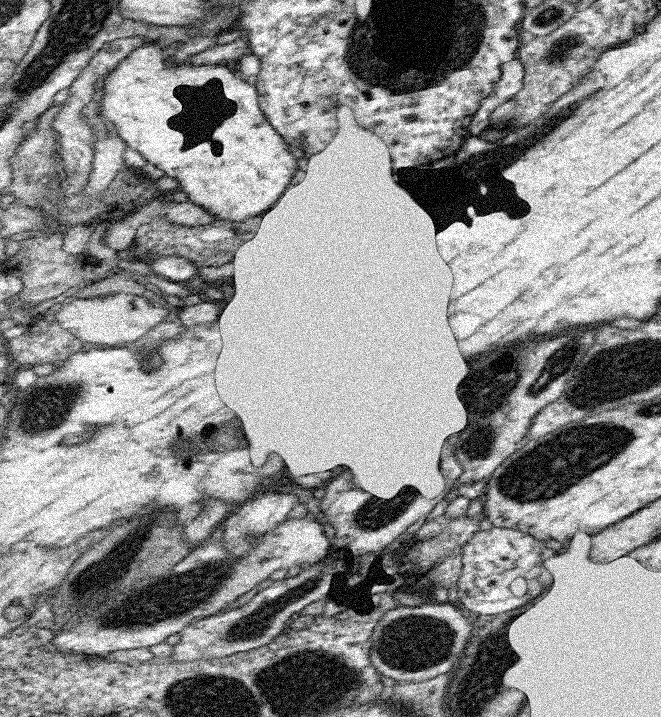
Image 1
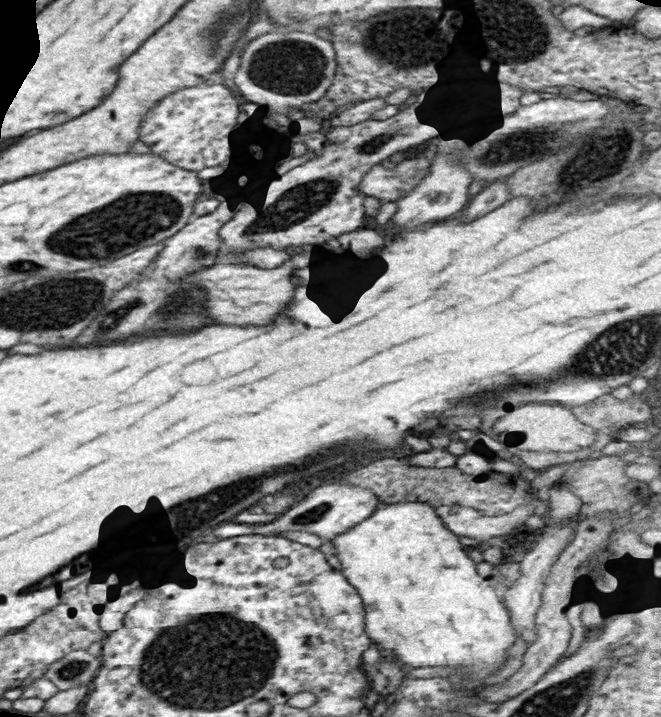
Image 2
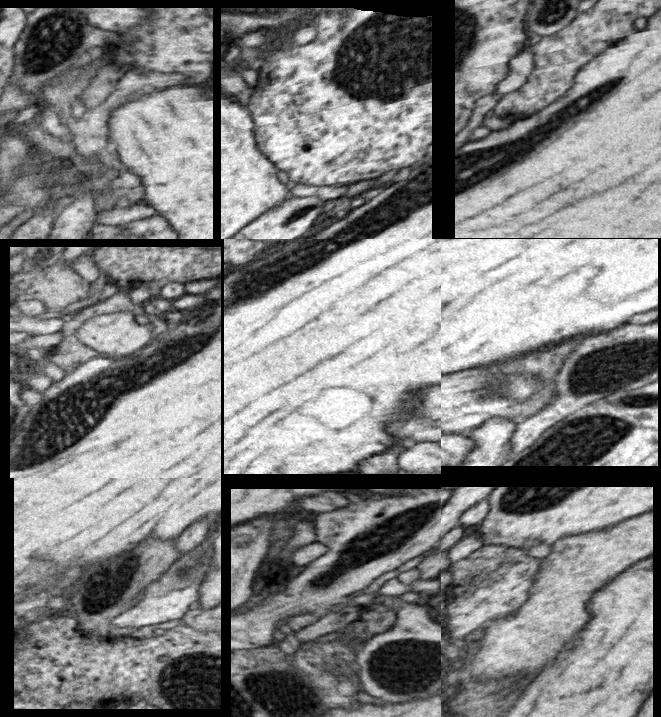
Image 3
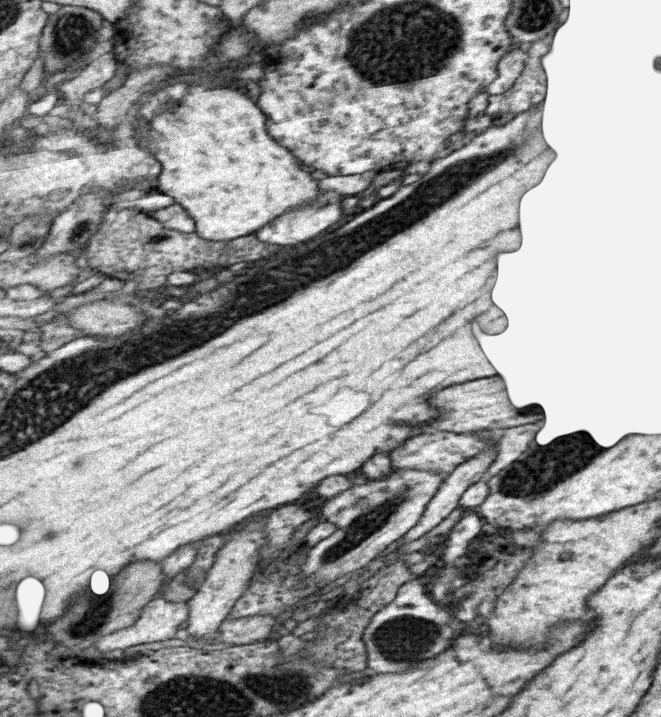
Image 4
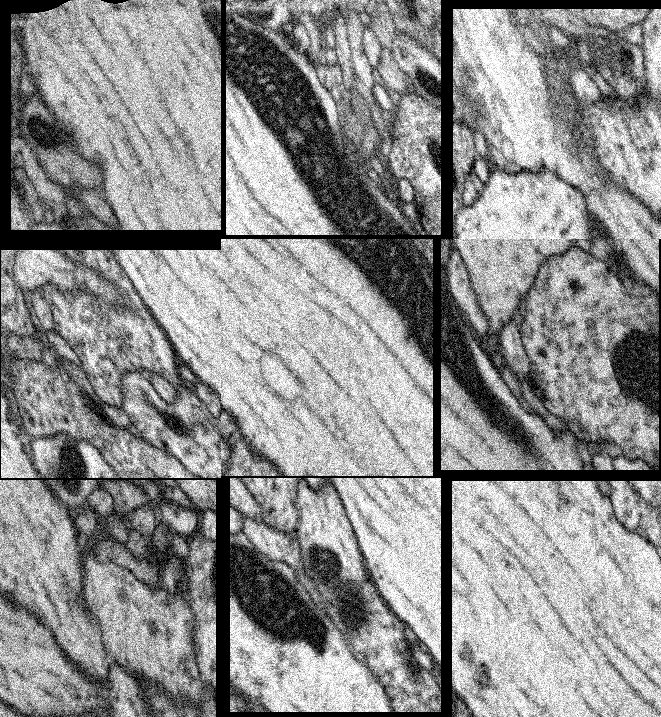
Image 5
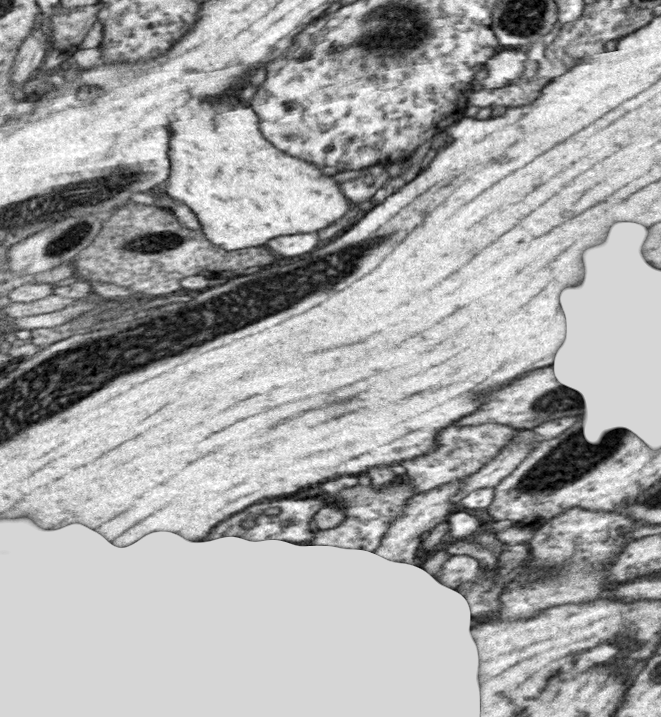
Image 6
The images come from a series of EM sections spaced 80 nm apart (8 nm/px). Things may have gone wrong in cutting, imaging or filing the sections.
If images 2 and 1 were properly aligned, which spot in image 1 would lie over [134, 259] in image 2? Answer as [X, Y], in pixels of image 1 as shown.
[539, 431]

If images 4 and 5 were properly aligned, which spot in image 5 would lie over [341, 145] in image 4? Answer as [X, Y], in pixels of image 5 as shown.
[548, 330]

